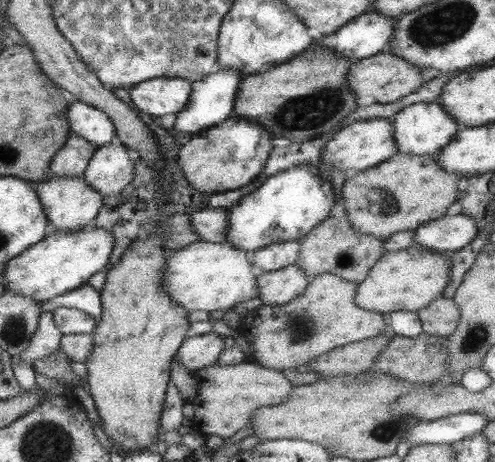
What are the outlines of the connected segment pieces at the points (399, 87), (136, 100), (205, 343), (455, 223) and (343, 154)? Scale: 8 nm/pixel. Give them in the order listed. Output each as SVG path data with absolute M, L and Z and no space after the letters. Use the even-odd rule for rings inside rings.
M387 48L382 50L373 57L364 57L361 60L353 61L351 67L347 69L347 85L352 91L357 91L357 96L372 96L375 102L387 104L393 100L399 100L407 94L414 93L421 88L425 80L421 75L421 69L413 63L407 62L406 59L389 53Z
M152 78L139 82L129 93L137 110L159 118L183 110L189 104L191 86L187 79Z
M215 333L193 335L182 342L174 359L179 366L195 372L199 368L217 364L224 348L224 339Z
M443 215L437 220L424 222L413 231L413 244L427 247L435 253L458 252L469 244L478 233L478 227L475 226L475 219L467 215Z
M371 118L369 120L355 121L337 131L323 146L319 157L312 161L325 163L334 170L344 172L346 179L353 177L366 169L372 169L380 162L386 161L397 153L394 139L394 125L390 119Z

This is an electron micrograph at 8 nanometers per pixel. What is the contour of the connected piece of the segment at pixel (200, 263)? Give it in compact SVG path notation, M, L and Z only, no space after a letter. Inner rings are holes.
M197 240L171 253L166 257L161 286L187 312L232 310L237 302L255 298L255 294L258 294L257 274L247 258L247 252L227 242L215 244Z

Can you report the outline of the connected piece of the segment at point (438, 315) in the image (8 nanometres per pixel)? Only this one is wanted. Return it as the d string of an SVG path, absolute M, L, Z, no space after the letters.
M443 296L431 301L425 308L417 311L417 314L422 324L422 332L439 337L453 333L461 316L454 299Z

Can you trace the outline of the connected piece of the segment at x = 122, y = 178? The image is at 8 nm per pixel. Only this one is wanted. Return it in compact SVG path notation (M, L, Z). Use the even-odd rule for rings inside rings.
M116 136L111 144L99 147L99 150L93 154L90 166L83 176L93 189L103 195L103 198L121 194L135 180L135 161L133 161L131 149Z

